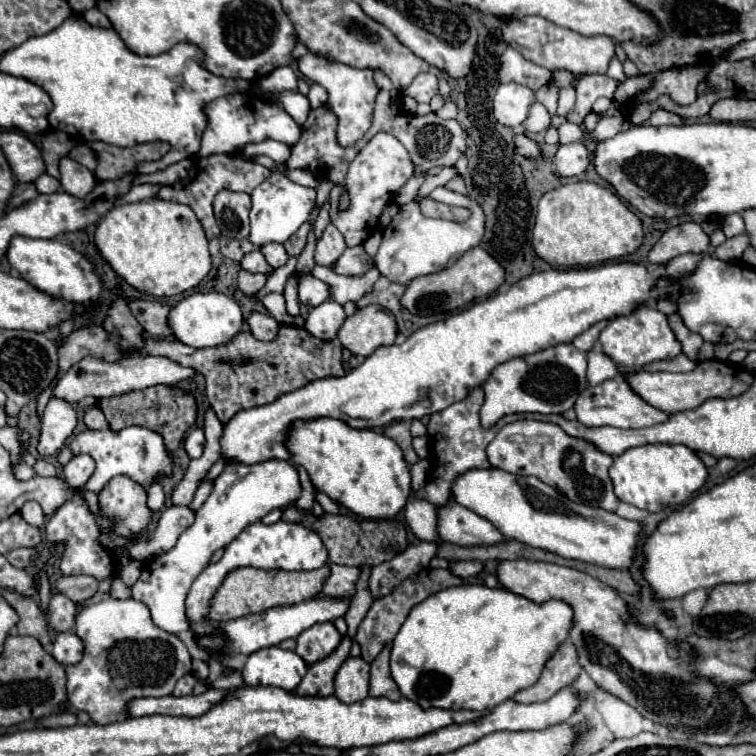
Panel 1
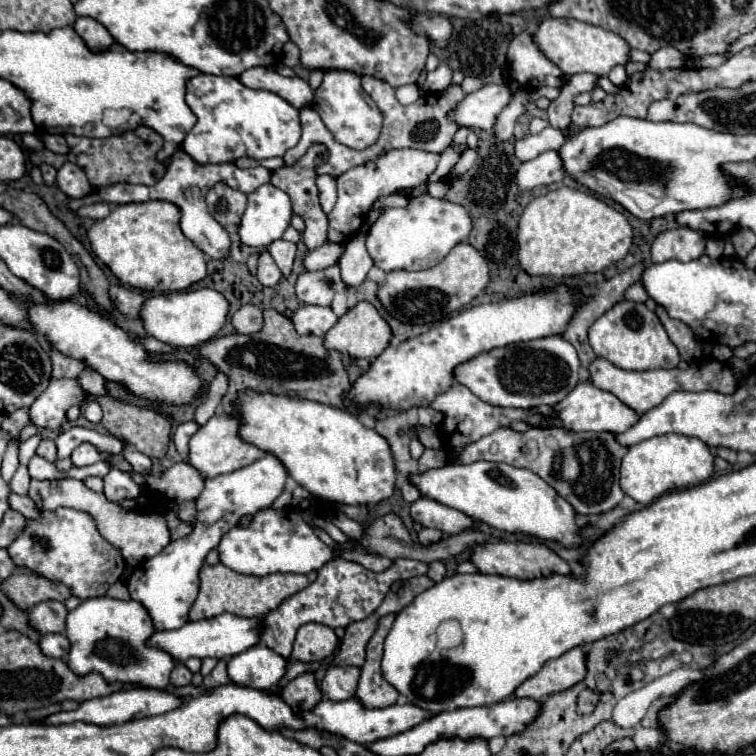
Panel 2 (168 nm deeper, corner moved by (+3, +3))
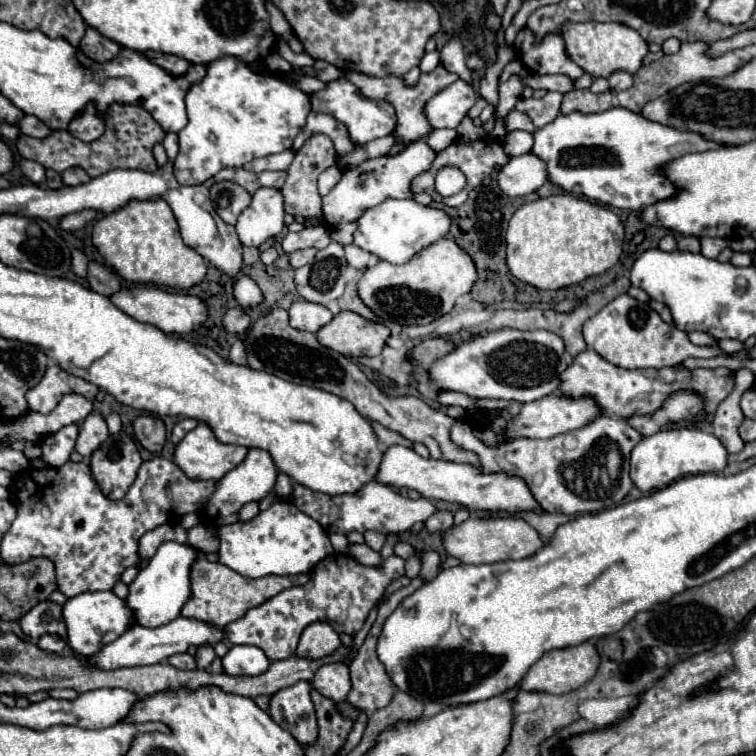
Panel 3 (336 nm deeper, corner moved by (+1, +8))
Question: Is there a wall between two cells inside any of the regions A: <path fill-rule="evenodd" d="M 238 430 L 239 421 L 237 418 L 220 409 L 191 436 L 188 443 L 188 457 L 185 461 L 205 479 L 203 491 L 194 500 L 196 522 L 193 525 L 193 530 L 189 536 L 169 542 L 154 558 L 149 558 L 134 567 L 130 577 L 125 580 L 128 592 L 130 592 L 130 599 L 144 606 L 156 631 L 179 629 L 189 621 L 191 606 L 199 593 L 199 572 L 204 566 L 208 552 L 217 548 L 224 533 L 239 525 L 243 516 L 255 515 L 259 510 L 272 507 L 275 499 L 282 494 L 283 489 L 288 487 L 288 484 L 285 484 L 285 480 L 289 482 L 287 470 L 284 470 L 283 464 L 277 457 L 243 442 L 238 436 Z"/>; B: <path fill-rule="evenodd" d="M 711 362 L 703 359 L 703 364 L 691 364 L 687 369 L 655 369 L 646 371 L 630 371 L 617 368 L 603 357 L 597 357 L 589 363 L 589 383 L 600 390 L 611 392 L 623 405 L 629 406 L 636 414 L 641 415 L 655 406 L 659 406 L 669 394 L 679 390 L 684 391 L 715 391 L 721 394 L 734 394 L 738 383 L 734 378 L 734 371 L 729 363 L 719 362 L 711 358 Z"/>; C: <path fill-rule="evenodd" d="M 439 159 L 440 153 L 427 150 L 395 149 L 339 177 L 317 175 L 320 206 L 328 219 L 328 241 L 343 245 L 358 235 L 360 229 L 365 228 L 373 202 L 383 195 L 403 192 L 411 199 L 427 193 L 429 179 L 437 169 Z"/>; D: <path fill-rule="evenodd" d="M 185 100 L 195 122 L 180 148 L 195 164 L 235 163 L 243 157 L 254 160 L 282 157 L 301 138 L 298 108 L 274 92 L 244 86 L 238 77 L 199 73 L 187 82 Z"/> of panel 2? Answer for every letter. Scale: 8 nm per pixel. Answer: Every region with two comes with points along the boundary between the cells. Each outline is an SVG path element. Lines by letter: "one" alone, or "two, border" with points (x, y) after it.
A: two, border (266, 453), (247, 465), (229, 473), (220, 473), (215, 477), (207, 477), (205, 479)
B: one
C: two, border (336, 177), (337, 197), (334, 205), (326, 215)
D: one

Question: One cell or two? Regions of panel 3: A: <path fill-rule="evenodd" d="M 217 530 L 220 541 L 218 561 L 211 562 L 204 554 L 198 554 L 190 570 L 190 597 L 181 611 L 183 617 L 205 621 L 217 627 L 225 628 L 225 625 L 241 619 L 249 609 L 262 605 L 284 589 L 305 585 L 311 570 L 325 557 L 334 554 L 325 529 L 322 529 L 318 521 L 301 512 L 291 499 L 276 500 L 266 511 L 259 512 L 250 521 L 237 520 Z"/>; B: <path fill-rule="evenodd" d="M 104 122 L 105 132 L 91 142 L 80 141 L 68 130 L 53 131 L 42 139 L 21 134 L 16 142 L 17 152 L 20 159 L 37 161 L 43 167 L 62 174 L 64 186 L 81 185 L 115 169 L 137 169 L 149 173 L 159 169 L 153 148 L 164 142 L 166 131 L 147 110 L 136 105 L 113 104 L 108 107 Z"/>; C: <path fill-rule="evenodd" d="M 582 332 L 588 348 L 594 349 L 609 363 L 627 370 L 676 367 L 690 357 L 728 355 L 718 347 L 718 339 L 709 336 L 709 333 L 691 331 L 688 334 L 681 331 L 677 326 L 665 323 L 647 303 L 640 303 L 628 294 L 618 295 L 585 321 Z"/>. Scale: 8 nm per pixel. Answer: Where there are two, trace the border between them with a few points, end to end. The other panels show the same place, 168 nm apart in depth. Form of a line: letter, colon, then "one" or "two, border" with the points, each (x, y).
A: two, border (218, 561), (244, 576), (253, 578), (266, 574), (291, 575), (302, 572), (308, 574)
B: two, border (62, 174), (69, 167), (79, 166), (91, 178)
C: two, border (688, 334), (687, 337), (694, 344), (717, 344)

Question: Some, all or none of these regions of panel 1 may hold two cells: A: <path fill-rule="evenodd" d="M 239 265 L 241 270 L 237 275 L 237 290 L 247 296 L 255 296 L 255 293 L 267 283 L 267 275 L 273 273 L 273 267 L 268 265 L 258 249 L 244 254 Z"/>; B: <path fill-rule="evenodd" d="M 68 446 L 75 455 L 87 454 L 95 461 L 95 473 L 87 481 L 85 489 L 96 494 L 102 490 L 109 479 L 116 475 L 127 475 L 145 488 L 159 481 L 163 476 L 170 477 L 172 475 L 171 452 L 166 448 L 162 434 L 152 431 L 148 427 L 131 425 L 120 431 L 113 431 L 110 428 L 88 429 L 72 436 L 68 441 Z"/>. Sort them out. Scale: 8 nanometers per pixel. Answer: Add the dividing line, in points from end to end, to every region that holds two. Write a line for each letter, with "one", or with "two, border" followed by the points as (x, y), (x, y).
A: two, border (241, 269), (243, 268), (255, 273), (261, 272), (266, 276)
B: one

